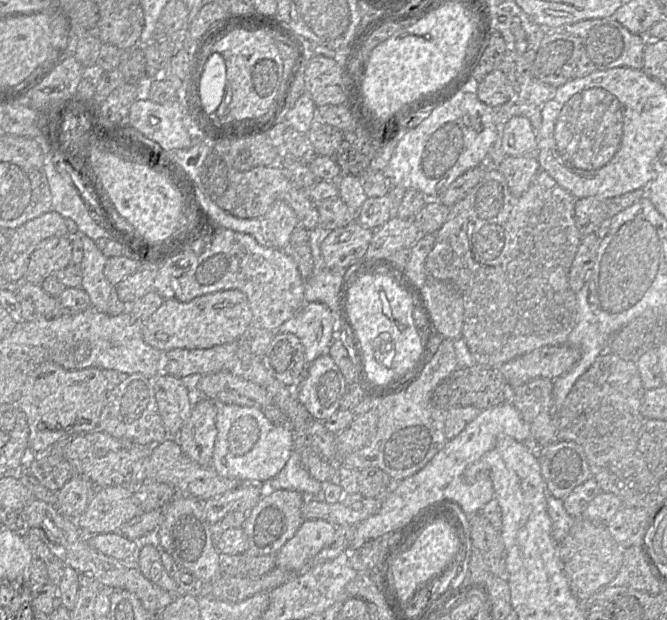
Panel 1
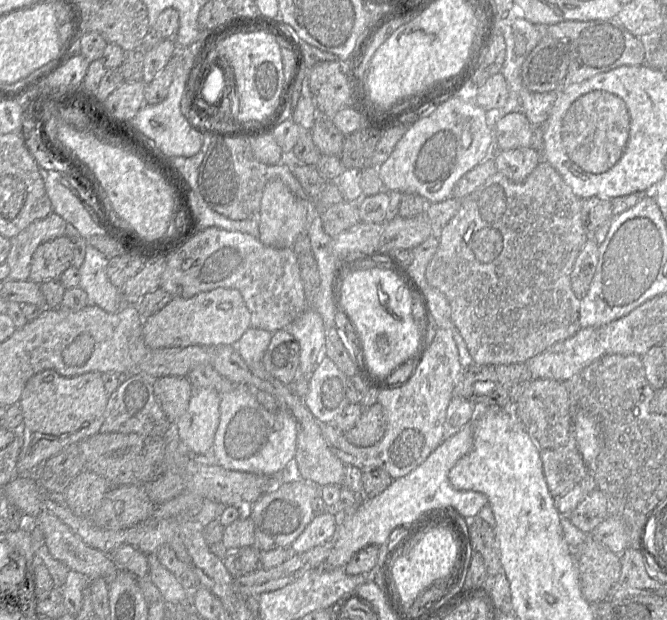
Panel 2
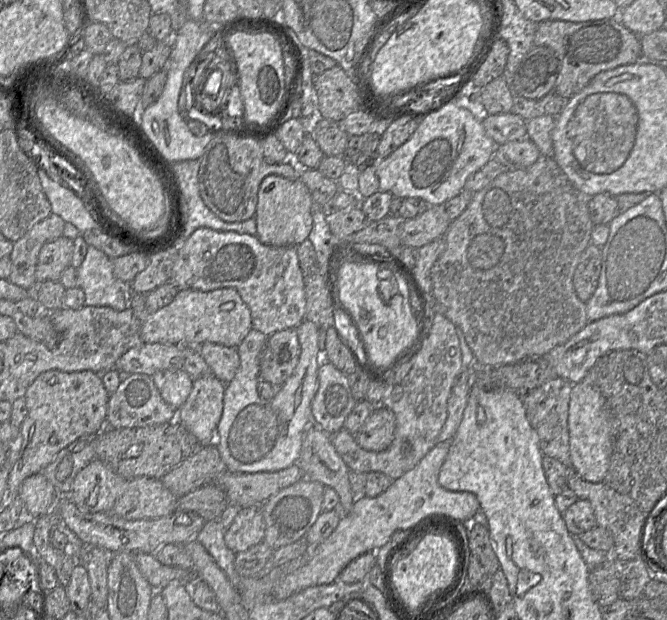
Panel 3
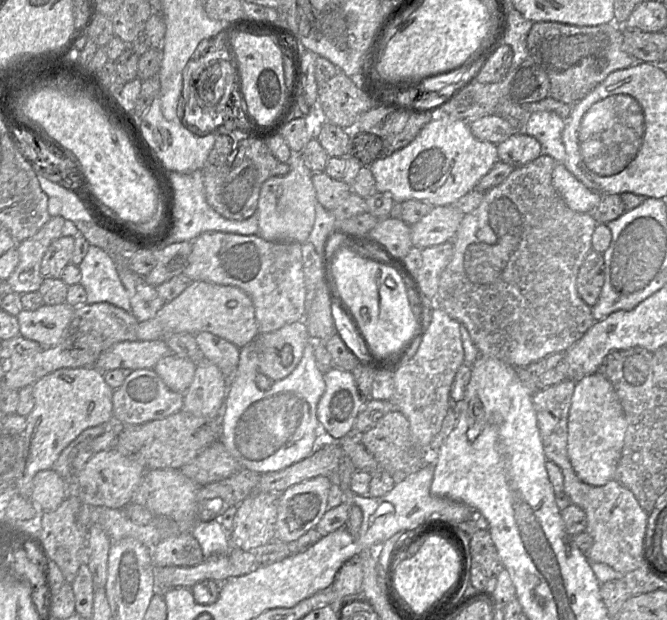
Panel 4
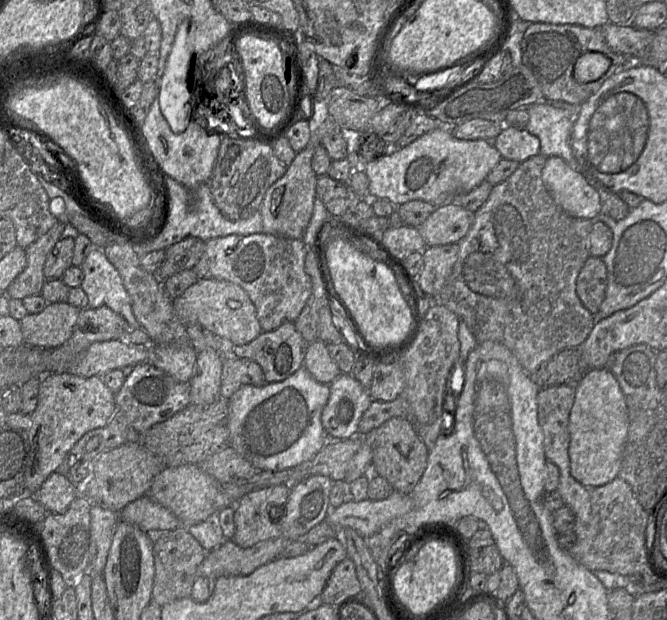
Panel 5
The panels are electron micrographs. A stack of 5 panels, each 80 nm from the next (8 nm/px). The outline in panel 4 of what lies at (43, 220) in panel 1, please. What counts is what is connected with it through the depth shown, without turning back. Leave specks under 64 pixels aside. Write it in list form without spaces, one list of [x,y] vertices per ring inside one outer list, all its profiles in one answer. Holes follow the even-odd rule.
[[[51,217],[33,236],[18,243],[19,262],[7,279],[8,289],[20,295],[39,290],[43,277],[40,273],[43,256],[50,244],[62,236],[65,219]]]

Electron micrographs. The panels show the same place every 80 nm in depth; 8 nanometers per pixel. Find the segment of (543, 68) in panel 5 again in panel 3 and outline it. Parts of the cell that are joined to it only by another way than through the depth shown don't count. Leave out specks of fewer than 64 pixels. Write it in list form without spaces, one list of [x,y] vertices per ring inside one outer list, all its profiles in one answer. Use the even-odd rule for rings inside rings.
[[[618,18],[587,22],[544,21],[538,24],[534,46],[551,48],[559,60],[554,93],[570,99],[599,73],[642,59],[640,36],[627,29]]]

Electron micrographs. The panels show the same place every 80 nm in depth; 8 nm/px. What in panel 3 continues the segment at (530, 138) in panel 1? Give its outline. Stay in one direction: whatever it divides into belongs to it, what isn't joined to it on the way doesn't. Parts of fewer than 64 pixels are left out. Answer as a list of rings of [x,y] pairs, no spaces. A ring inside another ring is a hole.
[[[514,113],[488,115],[482,120],[486,134],[497,145],[527,137],[526,122]]]

